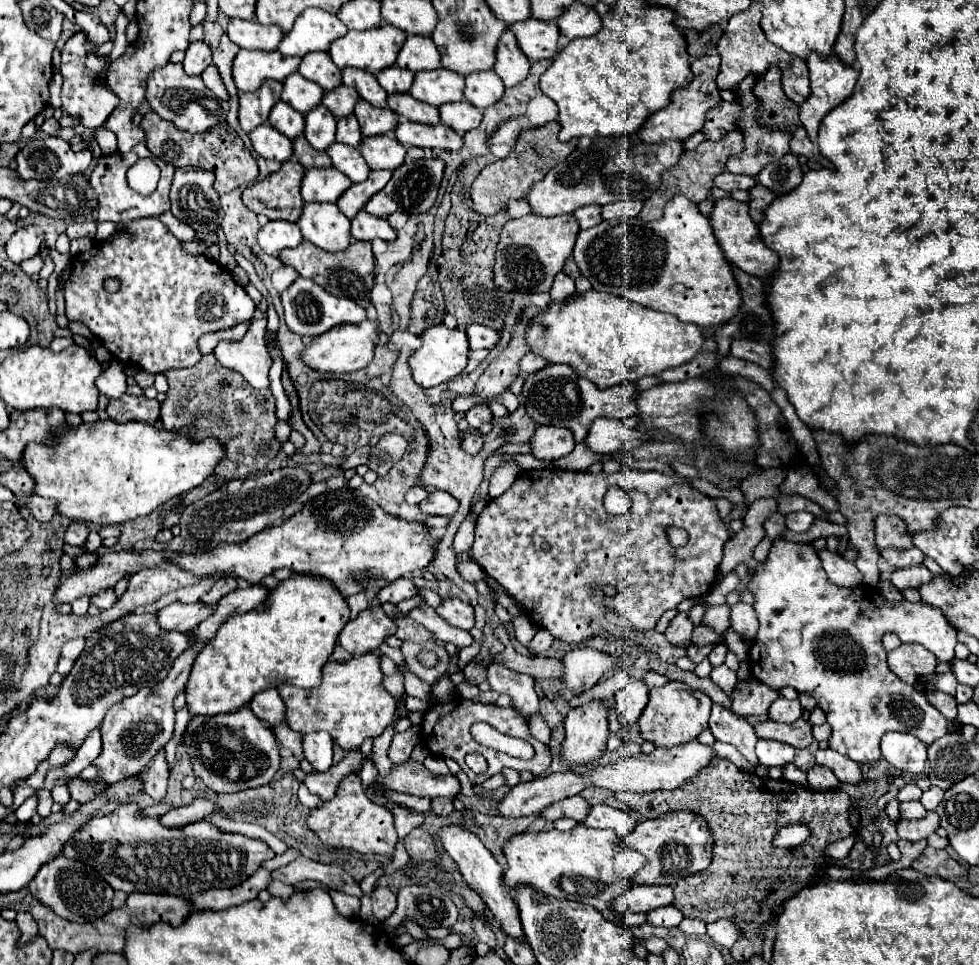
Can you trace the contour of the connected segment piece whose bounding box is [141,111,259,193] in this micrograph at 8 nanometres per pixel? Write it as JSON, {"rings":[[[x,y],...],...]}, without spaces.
{"rings":[[[149,111],[141,121],[141,129],[145,131],[145,145],[153,153],[153,157],[163,159],[165,163],[173,163],[173,167],[199,167],[215,173],[213,187],[219,193],[229,193],[237,187],[245,187],[257,181],[257,161],[229,125],[217,125],[205,135],[193,135],[173,127],[173,123],[167,123],[157,113]]]}

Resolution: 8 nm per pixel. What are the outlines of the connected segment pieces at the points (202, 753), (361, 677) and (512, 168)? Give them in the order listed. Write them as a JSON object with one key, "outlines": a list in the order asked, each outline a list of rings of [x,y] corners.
{"outlines":[[[[249,707],[217,717],[193,717],[187,725],[183,747],[191,757],[195,775],[215,793],[237,793],[269,783],[281,759],[273,731],[265,727]]],[[[365,653],[343,663],[325,663],[323,683],[315,689],[299,689],[293,685],[277,687],[287,705],[287,725],[301,733],[327,731],[345,751],[359,749],[367,737],[381,735],[395,717],[397,699],[383,687],[383,671],[379,657]]],[[[547,123],[543,127],[535,127],[535,129],[527,129],[519,135],[511,155],[507,159],[495,161],[491,165],[487,165],[481,175],[475,179],[473,187],[471,187],[471,199],[473,199],[473,209],[479,215],[495,215],[503,209],[507,209],[509,199],[525,199],[525,195],[529,193],[529,187],[537,181],[541,181],[549,169],[553,169],[557,163],[565,161],[567,155],[571,155],[575,151],[577,139],[573,141],[559,141],[557,133],[559,133],[559,123]]]]}

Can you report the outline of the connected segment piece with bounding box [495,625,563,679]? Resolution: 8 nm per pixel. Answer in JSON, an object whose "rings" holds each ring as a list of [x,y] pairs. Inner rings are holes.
{"rings":[[[499,625],[495,629],[495,636],[505,645],[505,651],[495,659],[497,663],[507,665],[509,669],[515,669],[519,673],[527,673],[535,679],[561,679],[561,667],[563,659],[551,659],[551,657],[523,657],[515,653],[510,643],[509,631]]]}

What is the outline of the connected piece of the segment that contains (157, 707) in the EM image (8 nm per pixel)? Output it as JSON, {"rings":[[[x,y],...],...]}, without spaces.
{"rings":[[[189,631],[191,635],[191,643],[187,647],[187,651],[175,659],[173,669],[169,671],[169,675],[165,677],[165,681],[161,681],[153,693],[141,689],[137,691],[133,697],[123,699],[121,703],[113,705],[109,709],[109,713],[105,715],[105,721],[101,725],[101,737],[103,737],[103,753],[95,759],[93,767],[97,767],[97,779],[105,781],[107,785],[113,785],[121,779],[127,779],[131,775],[141,773],[149,759],[153,759],[153,755],[157,755],[159,749],[165,747],[165,743],[171,739],[173,735],[173,721],[175,721],[175,711],[173,711],[173,699],[179,691],[185,689],[185,683],[189,679],[193,661],[197,657],[197,653],[207,645],[207,643],[197,643],[197,639],[193,639],[193,631]]]}

